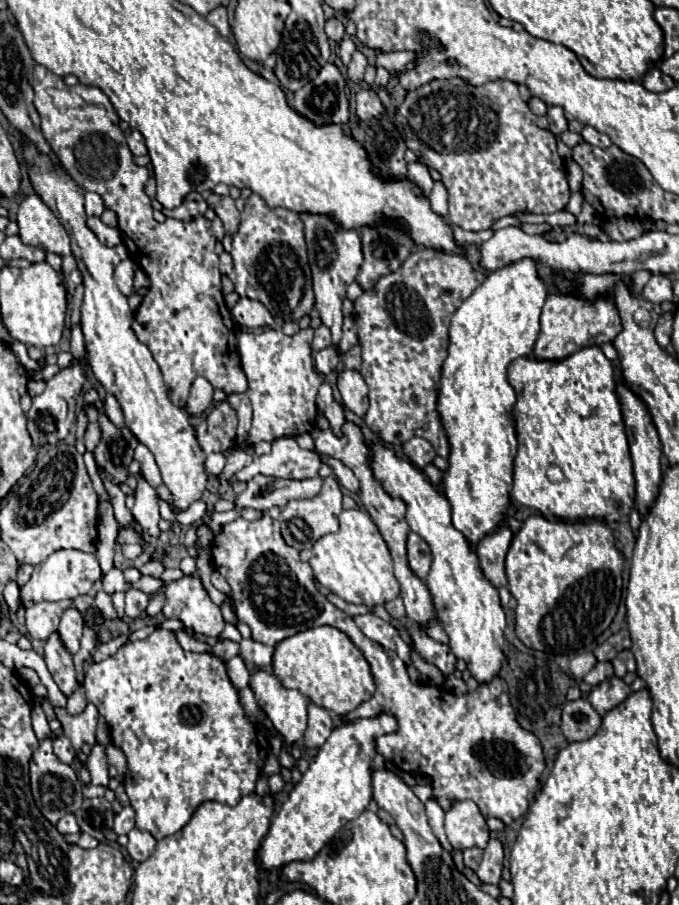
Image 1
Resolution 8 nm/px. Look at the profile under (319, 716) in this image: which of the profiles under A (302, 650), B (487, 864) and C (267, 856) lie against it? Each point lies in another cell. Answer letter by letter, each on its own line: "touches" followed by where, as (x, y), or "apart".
A: touches (322, 707)
B: apart
C: touches (325, 740)

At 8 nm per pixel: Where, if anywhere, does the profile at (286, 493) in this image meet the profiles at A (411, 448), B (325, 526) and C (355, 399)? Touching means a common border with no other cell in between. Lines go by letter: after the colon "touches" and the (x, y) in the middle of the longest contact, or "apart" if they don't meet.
A: apart
B: touches (306, 497)
C: apart

